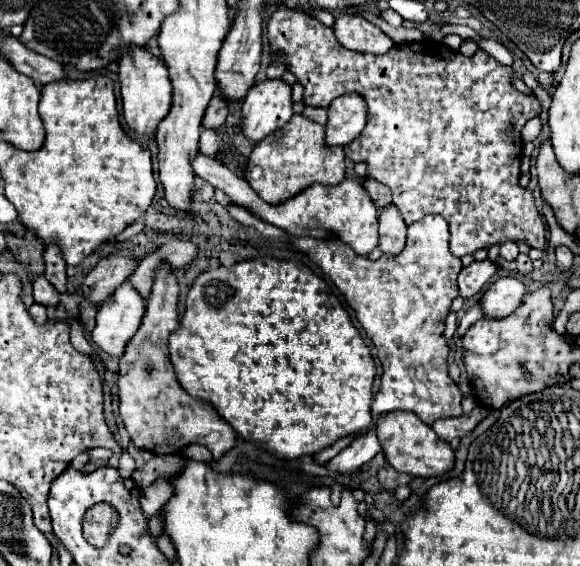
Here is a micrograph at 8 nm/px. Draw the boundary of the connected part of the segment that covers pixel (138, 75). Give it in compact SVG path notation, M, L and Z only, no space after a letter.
M132 48L120 56L118 78L120 78L120 88L122 88L126 124L136 134L154 138L158 124L168 116L170 106L172 106L172 84L168 78L166 64L144 48Z

